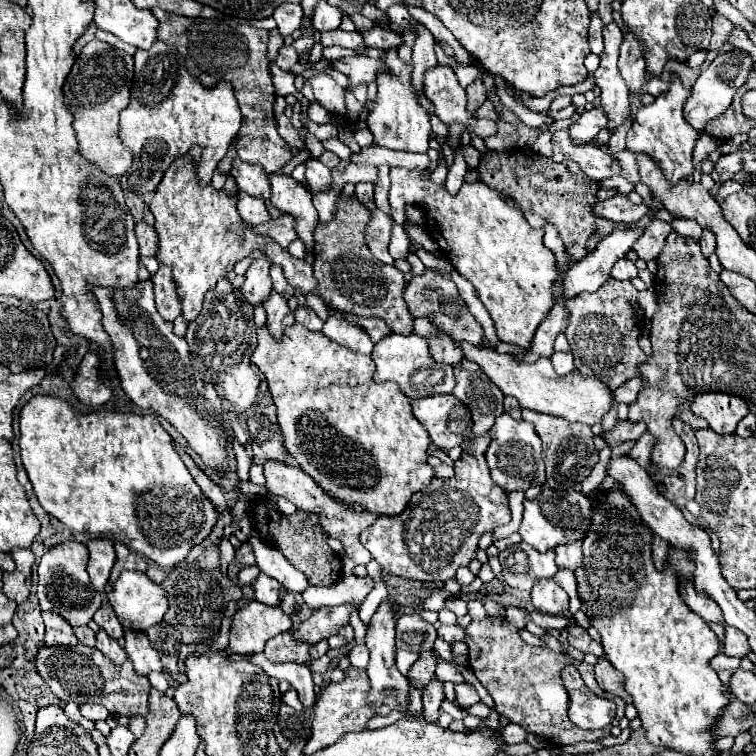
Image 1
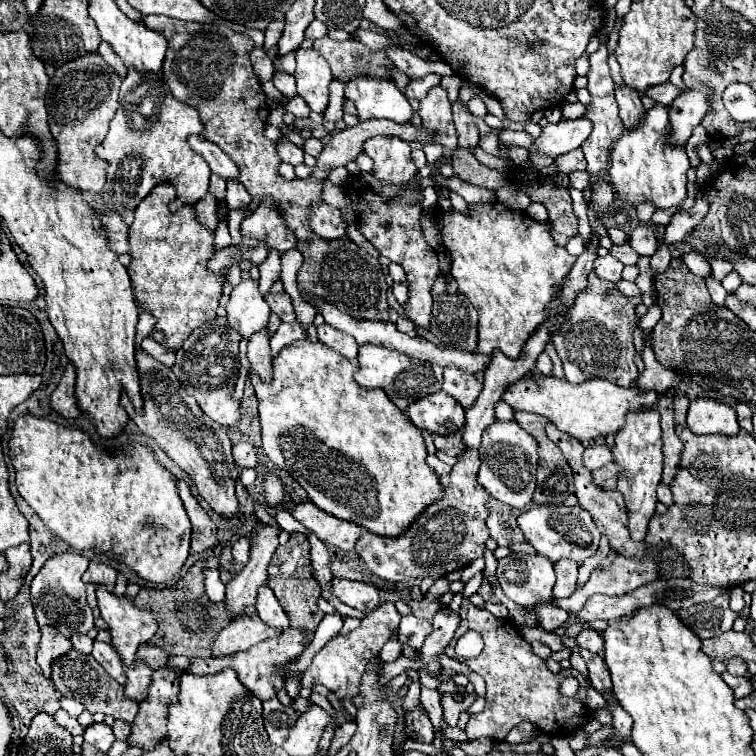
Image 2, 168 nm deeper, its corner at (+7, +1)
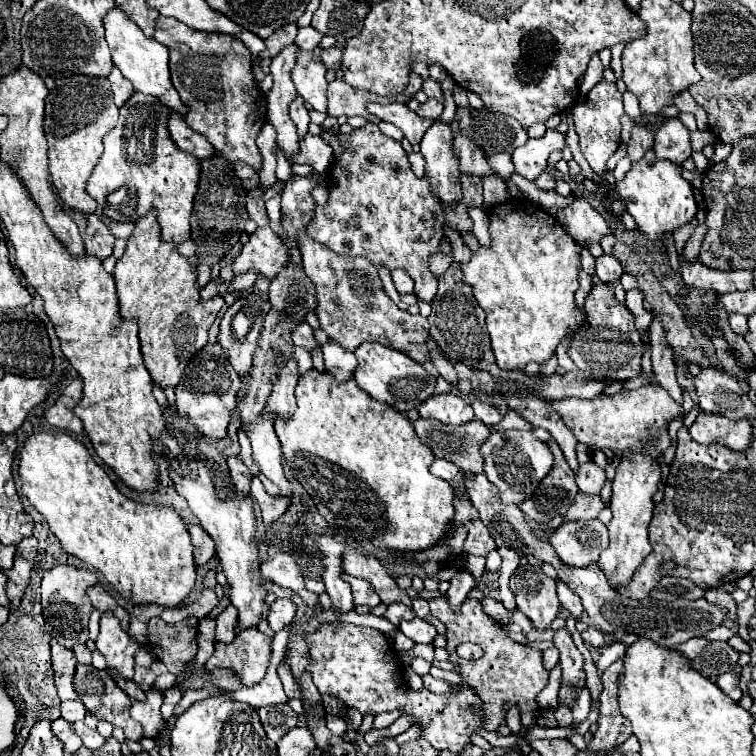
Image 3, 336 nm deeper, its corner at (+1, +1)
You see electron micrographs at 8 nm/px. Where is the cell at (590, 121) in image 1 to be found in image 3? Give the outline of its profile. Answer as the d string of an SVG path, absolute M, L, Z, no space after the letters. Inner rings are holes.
M547 129L539 139L529 139L523 147L517 147L511 153L515 171L529 181L535 181L547 167L547 159L553 151L563 151L567 147L565 133L557 129Z

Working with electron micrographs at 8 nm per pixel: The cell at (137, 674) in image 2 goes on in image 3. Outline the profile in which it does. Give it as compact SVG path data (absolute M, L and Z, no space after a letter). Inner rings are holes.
M151 687L145 691L145 701L133 701L131 705L131 717L143 725L143 731L145 735L149 737L159 737L161 731L165 729L165 723L163 723L163 717L161 717L161 701L163 701L163 695Z

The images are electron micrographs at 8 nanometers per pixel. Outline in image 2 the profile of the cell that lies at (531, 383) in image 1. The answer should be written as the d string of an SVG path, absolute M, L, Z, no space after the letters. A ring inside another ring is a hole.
M539 375L539 381L531 385L531 381L519 381L511 385L503 395L503 401L509 403L515 411L529 411L547 417L561 431L573 435L581 443L595 441L597 437L617 435L625 425L625 415L629 411L645 411L651 409L657 401L655 391L639 391L637 387L619 387L603 379L591 379L581 385L571 385L567 379L545 377Z

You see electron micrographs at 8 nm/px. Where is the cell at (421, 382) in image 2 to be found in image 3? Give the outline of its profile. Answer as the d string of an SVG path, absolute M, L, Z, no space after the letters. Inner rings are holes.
M365 343L355 349L355 355L359 359L359 367L355 369L357 385L373 399L393 405L401 413L419 407L427 397L435 393L437 377L429 375L421 363L413 361L411 357L405 357L403 353L397 353L397 349L389 349L377 343Z

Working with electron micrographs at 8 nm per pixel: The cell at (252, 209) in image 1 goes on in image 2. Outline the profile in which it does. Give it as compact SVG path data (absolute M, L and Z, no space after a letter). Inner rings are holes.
M227 179L227 207L229 209L245 209L251 203L247 189L235 179Z

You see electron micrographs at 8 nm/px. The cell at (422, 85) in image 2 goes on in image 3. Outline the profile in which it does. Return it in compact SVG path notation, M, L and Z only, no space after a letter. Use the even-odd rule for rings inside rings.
M427 99L427 101L421 103L419 109L417 109L417 113L419 113L421 117L425 117L425 119L437 119L437 117L441 115L441 111L443 111L443 103L437 101L437 99Z

